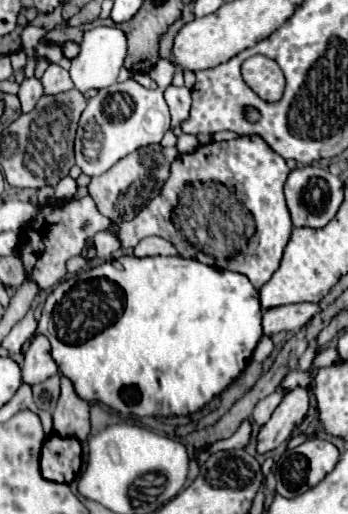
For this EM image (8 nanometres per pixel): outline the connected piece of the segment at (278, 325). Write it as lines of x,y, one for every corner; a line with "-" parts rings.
296,303
268,309
262,319
264,335
272,337
280,331
298,331
302,329
302,325
308,325
318,311
320,311
318,303

